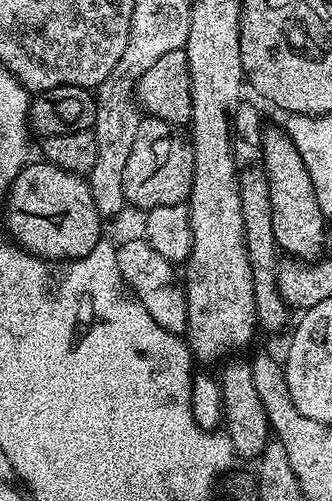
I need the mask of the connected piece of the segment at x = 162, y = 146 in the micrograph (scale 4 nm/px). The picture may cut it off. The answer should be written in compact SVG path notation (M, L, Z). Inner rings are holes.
M144 116L137 127L137 139L133 139L133 151L129 151L129 160L125 163L125 183L123 184L123 200L128 206L136 205L140 211L182 205L190 198L193 183L193 167L195 152L191 150L191 142L183 137L176 126L159 117Z

